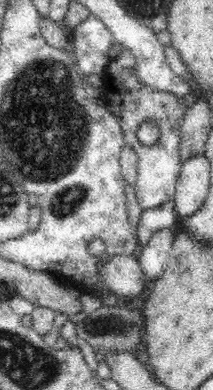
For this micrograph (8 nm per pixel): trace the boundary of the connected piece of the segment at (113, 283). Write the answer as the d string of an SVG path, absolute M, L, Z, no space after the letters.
M133 255L108 256L98 266L97 273L101 275L103 285L118 296L139 296L148 281Z

